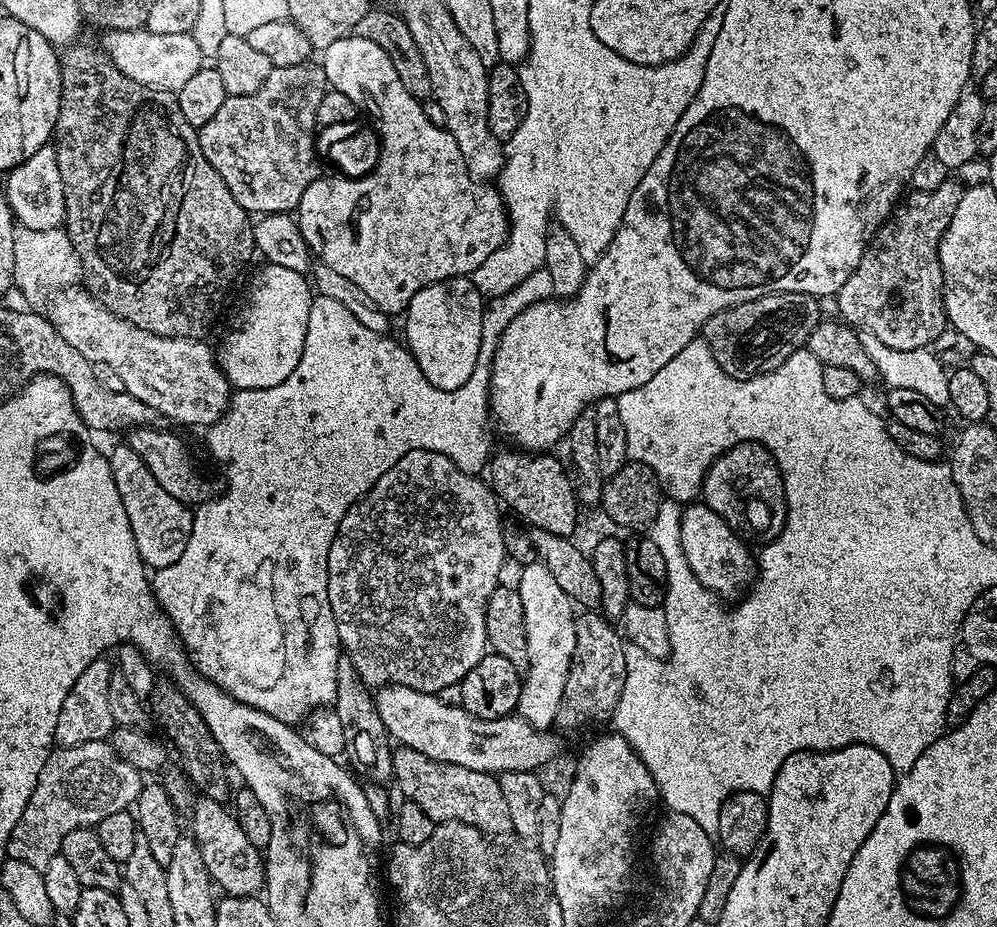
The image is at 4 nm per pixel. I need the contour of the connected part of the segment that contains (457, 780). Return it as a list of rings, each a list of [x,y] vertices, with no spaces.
[[[397,747],[392,754],[392,774],[394,784],[400,787],[400,796],[410,802],[418,802],[426,814],[434,821],[457,820],[473,824],[476,829],[489,838],[509,835],[512,832],[510,822],[510,810],[506,807],[506,797],[502,795],[502,786],[499,779],[493,773],[479,772],[478,770],[466,770],[466,766],[454,766],[443,764],[437,760],[426,758],[426,754],[418,754],[413,748]]]

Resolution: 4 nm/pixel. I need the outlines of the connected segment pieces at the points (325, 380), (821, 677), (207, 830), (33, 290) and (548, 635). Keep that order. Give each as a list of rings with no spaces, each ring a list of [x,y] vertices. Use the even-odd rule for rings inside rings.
[[[541,266],[534,270],[534,274],[530,274],[530,278],[522,278],[522,282],[518,282],[518,286],[514,286],[514,290],[506,290],[506,294],[493,296],[487,301],[484,309],[482,346],[480,347],[480,353],[478,354],[476,369],[474,370],[474,374],[470,374],[470,382],[466,382],[466,386],[458,386],[458,390],[454,390],[453,392],[438,390],[434,386],[430,386],[426,382],[426,378],[422,374],[422,370],[418,370],[418,366],[414,362],[414,358],[410,355],[407,347],[405,347],[399,339],[396,339],[397,341],[387,340],[389,337],[385,335],[385,333],[375,333],[374,330],[370,330],[369,327],[362,326],[362,323],[358,322],[358,320],[354,318],[348,310],[346,310],[346,307],[342,306],[341,302],[336,302],[333,298],[326,298],[317,295],[315,299],[313,299],[312,305],[310,306],[310,322],[306,322],[306,342],[304,343],[304,349],[302,350],[302,358],[298,358],[298,366],[294,366],[294,371],[291,372],[290,378],[286,378],[286,382],[278,382],[278,386],[270,386],[269,388],[241,388],[233,391],[228,401],[228,410],[223,412],[213,424],[207,425],[206,432],[208,432],[208,452],[217,460],[218,463],[228,464],[228,485],[225,486],[224,484],[219,495],[206,501],[204,504],[199,505],[199,507],[195,509],[192,517],[192,533],[190,534],[190,542],[186,542],[186,550],[182,550],[182,558],[178,558],[178,562],[174,562],[170,566],[155,569],[154,575],[150,580],[155,598],[159,602],[161,608],[164,609],[164,613],[166,613],[170,618],[172,625],[176,627],[176,634],[180,637],[180,643],[184,645],[185,652],[188,653],[189,661],[191,661],[203,676],[208,680],[213,680],[215,684],[223,690],[223,692],[229,692],[230,695],[238,702],[242,702],[251,708],[262,710],[274,718],[278,718],[284,724],[291,724],[293,726],[307,721],[308,717],[312,715],[315,709],[335,705],[336,691],[338,690],[338,670],[336,667],[338,666],[338,662],[342,655],[342,648],[339,640],[338,626],[335,624],[334,614],[331,613],[330,599],[327,594],[327,552],[330,550],[331,543],[334,542],[337,526],[342,522],[343,515],[346,514],[348,508],[351,507],[351,505],[360,497],[366,495],[366,493],[374,486],[375,482],[377,482],[378,478],[381,478],[382,474],[386,473],[386,470],[390,470],[390,468],[394,466],[394,464],[398,462],[398,460],[402,458],[407,451],[428,450],[437,451],[438,454],[446,454],[458,465],[459,468],[462,469],[462,471],[468,472],[472,476],[480,476],[481,473],[483,473],[483,468],[485,471],[485,469],[489,467],[490,451],[488,452],[488,428],[490,432],[490,409],[488,406],[488,378],[492,367],[492,359],[494,358],[494,350],[498,346],[500,336],[506,330],[506,326],[510,326],[510,322],[514,322],[514,318],[518,318],[518,314],[522,314],[522,310],[526,310],[526,306],[537,304],[538,302],[549,299],[549,297],[552,296],[553,290],[554,282],[550,278],[550,270]]]
[[[697,338],[690,342],[690,346],[686,346],[686,350],[670,358],[670,362],[666,362],[666,366],[662,366],[662,370],[658,370],[658,374],[646,382],[646,386],[638,386],[638,390],[626,390],[626,394],[615,397],[622,426],[626,429],[628,452],[664,452],[664,456],[668,456],[668,464],[680,464],[680,460],[684,460],[684,464],[692,464],[692,456],[696,456],[696,464],[712,464],[726,449],[752,440],[772,452],[784,479],[784,497],[788,503],[784,529],[758,552],[758,575],[750,591],[739,601],[741,604],[733,612],[723,608],[720,605],[723,603],[716,595],[709,588],[704,588],[698,578],[694,578],[694,572],[690,570],[682,552],[676,551],[673,546],[664,546],[662,558],[666,558],[666,564],[662,607],[666,614],[672,655],[657,658],[633,644],[628,644],[624,649],[626,682],[622,686],[622,698],[618,698],[618,706],[612,715],[611,727],[616,727],[613,728],[615,735],[630,742],[638,758],[642,758],[650,770],[659,799],[664,799],[665,809],[694,818],[694,822],[698,822],[698,826],[702,826],[702,830],[713,837],[718,830],[722,802],[726,802],[726,798],[735,792],[768,793],[782,762],[790,758],[790,754],[829,752],[851,744],[865,744],[886,754],[892,769],[897,774],[903,774],[909,772],[921,754],[946,731],[947,700],[954,689],[952,664],[956,631],[976,600],[972,592],[968,592],[968,544],[976,544],[976,535],[970,526],[970,518],[952,477],[951,467],[940,460],[923,460],[906,454],[906,450],[898,446],[894,438],[890,438],[885,421],[880,421],[879,414],[871,412],[863,404],[863,399],[830,398],[822,390],[823,369],[824,365],[817,364],[813,356],[797,354],[786,358],[772,372],[739,380],[736,376],[725,374],[712,357],[707,344]]]
[[[205,796],[191,805],[191,812],[193,828],[190,830],[213,885],[230,896],[256,896],[264,888],[264,856],[261,849],[255,848],[246,838],[235,815],[225,805]]]
[[[21,226],[17,227],[14,234],[14,274],[12,275],[12,282],[15,291],[20,291],[32,303],[29,305],[47,305],[56,293],[64,288],[73,287],[81,279],[83,271],[84,267],[78,258],[78,250],[74,250],[68,233],[64,231],[63,227],[54,230],[30,230]]]
[[[525,564],[519,571],[518,591],[522,598],[522,614],[526,618],[528,670],[522,676],[516,712],[535,728],[548,730],[557,723],[562,706],[562,694],[566,690],[566,678],[570,674],[570,662],[574,658],[574,603],[563,592],[562,587],[558,586],[557,579],[544,564]]]

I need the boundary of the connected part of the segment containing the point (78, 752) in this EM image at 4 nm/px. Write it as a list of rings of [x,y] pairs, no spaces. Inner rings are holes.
[[[108,740],[82,742],[69,748],[53,747],[52,753],[46,758],[46,766],[42,766],[42,774],[38,774],[38,786],[34,786],[34,794],[30,794],[30,802],[26,802],[22,818],[18,818],[10,834],[8,856],[13,860],[30,862],[30,866],[43,870],[50,863],[50,858],[60,855],[62,840],[66,834],[70,834],[70,830],[95,828],[102,818],[131,809],[141,787],[142,774],[130,766],[130,762],[118,758]]]

